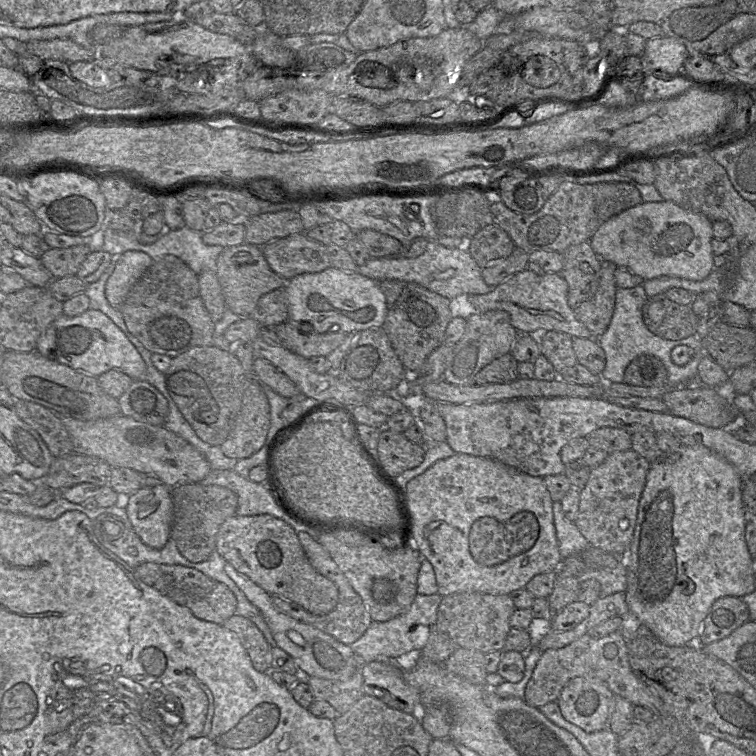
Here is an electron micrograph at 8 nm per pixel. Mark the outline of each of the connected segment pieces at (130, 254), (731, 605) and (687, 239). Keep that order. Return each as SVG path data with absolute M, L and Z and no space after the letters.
M127 251L117 257L115 269L108 278L105 286L105 297L113 308L121 311L121 306L123 305L128 293L153 263L153 259L141 251Z
M740 597L719 598L703 621L697 643L706 646L719 641L749 620L748 606Z
M671 201L642 202L605 221L589 242L601 260L626 266L644 280L673 276L700 281L714 269L712 225L705 215Z

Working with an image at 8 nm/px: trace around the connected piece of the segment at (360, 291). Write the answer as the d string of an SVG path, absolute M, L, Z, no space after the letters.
M330 266L317 273L304 273L286 281L288 320L307 323L307 334L321 332L323 326L344 333L382 327L387 316L387 302L379 282L357 272Z

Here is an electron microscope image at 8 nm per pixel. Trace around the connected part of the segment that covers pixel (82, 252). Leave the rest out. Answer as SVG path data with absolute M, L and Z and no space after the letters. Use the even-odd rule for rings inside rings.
M86 245L50 248L41 254L40 261L54 279L76 276L82 262L91 252Z

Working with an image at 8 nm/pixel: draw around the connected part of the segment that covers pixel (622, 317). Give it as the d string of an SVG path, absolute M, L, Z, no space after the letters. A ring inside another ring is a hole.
M642 284L633 288L617 288L611 322L605 333L597 339L606 356L606 365L600 376L606 383L624 383L624 373L630 362L639 355L649 354L664 364L668 377L667 386L685 388L687 383L698 375L698 365L707 355L703 339L694 334L680 340L668 340L653 334L643 320L642 308L647 298ZM678 345L686 345L694 350L692 359L682 366L675 365L671 360L671 351Z

